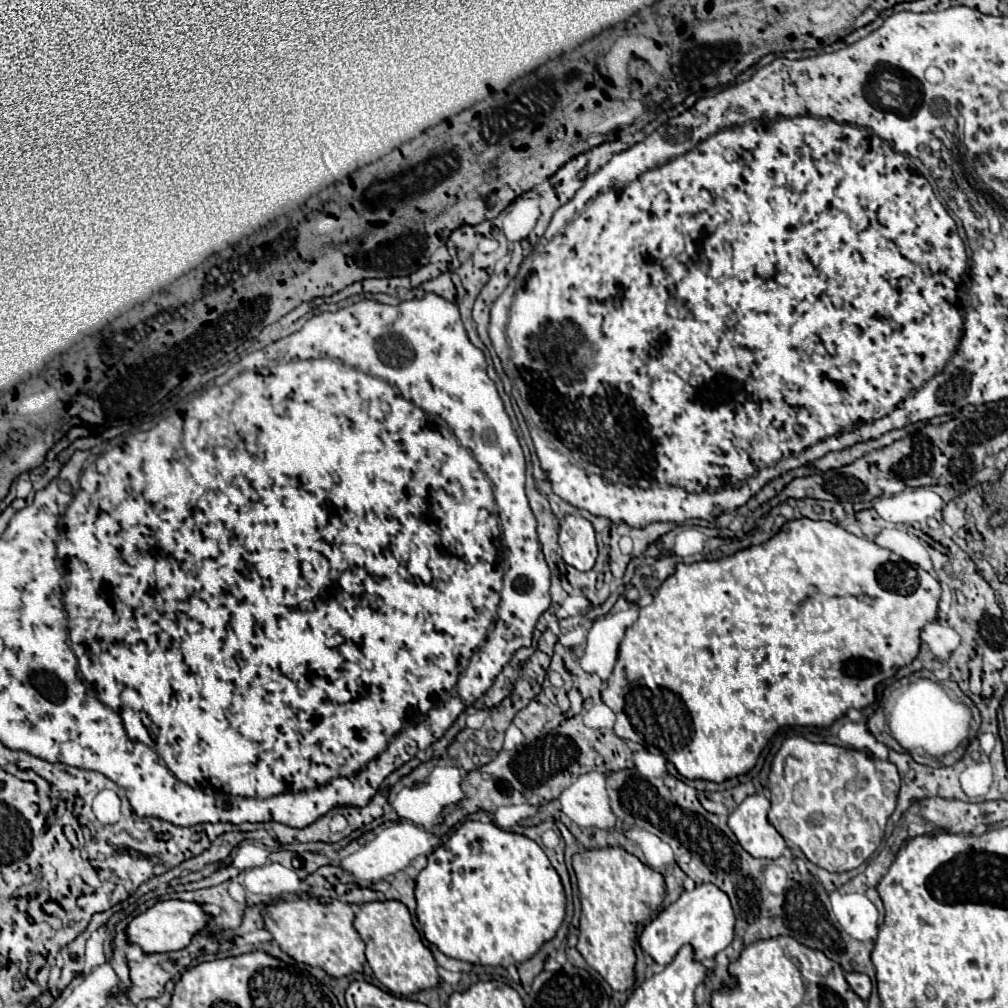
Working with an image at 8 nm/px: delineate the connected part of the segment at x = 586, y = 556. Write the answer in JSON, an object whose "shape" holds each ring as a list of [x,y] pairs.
{"shape":[[[568,515],[560,523],[560,549],[564,563],[578,571],[590,571],[596,563],[596,539],[594,527],[582,517]]]}

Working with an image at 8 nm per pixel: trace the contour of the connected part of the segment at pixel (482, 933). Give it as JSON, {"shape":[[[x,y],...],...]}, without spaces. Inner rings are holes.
{"shape":[[[480,821],[462,823],[442,847],[428,855],[428,865],[416,879],[416,901],[416,915],[424,937],[446,957],[472,965],[508,967],[528,961],[546,941],[554,939],[566,915],[566,897],[560,877],[542,847],[524,835]]]}

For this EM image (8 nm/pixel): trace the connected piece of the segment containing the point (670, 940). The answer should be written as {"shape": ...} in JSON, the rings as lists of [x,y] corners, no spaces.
{"shape":[[[704,883],[692,891],[684,891],[678,901],[668,905],[652,923],[648,923],[640,935],[640,945],[658,965],[668,965],[682,945],[692,945],[696,959],[702,961],[714,957],[732,943],[734,925],[736,917],[726,893],[712,883]]]}

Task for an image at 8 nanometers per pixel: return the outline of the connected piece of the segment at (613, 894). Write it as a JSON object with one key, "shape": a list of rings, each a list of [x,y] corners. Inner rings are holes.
{"shape":[[[620,847],[586,849],[572,857],[572,865],[582,899],[578,951],[614,991],[626,991],[636,983],[636,927],[654,915],[652,909],[662,905],[664,877]]]}

